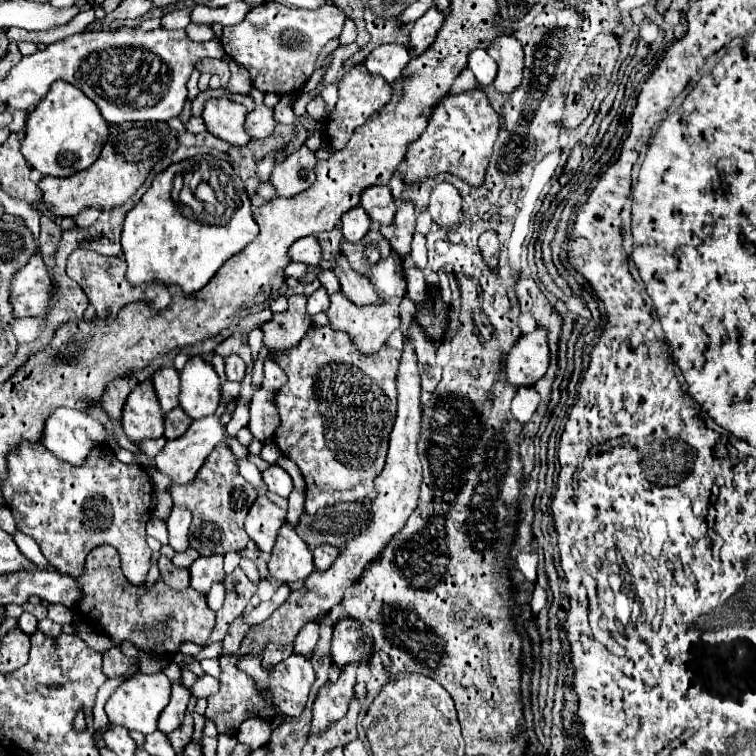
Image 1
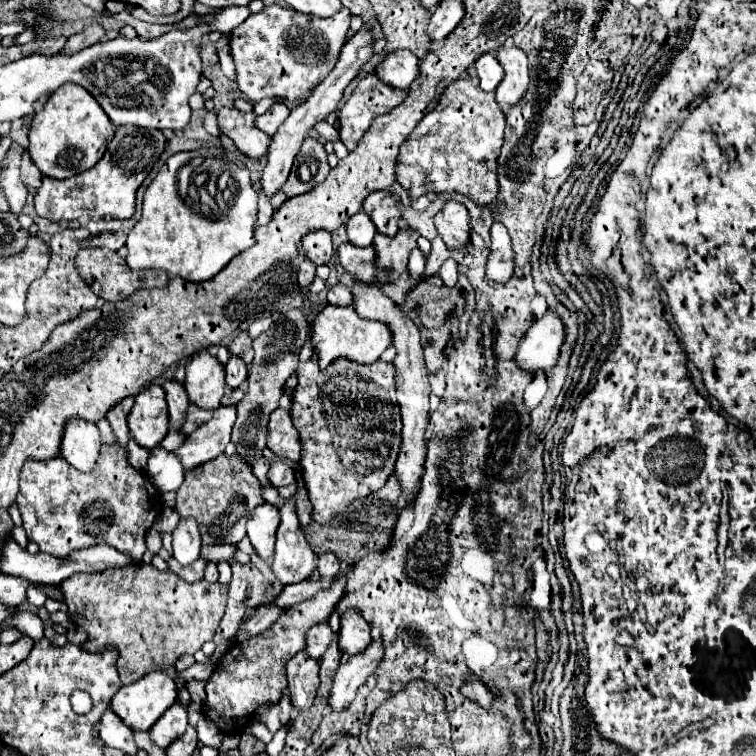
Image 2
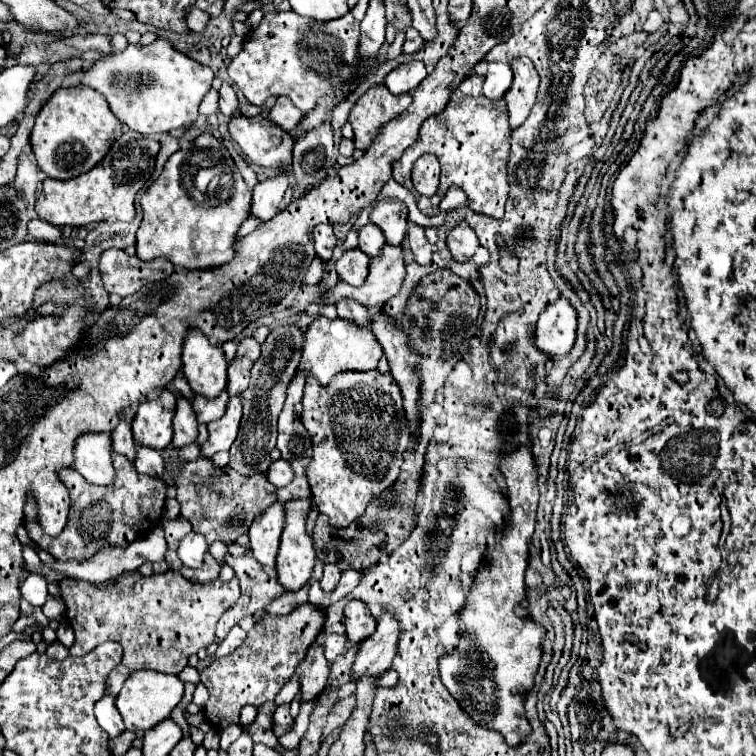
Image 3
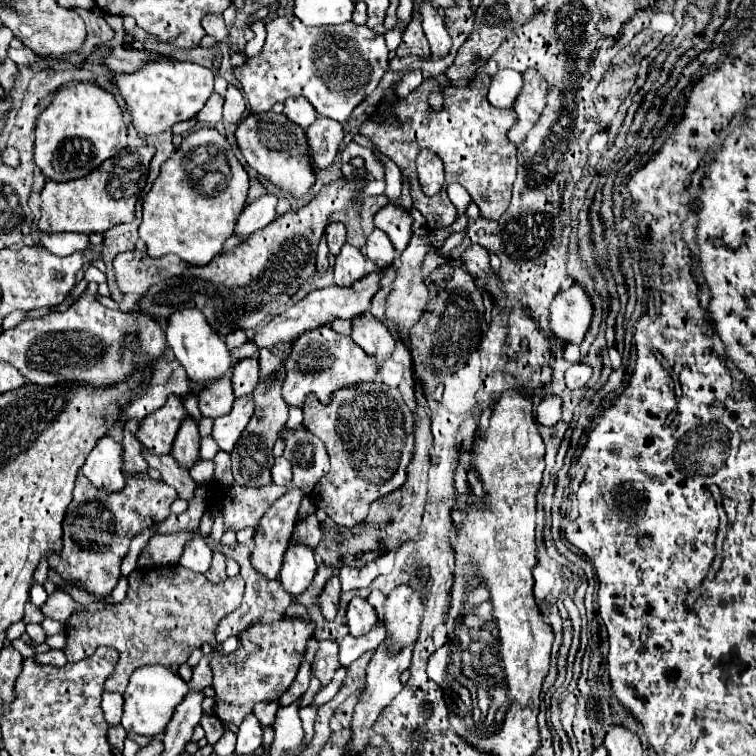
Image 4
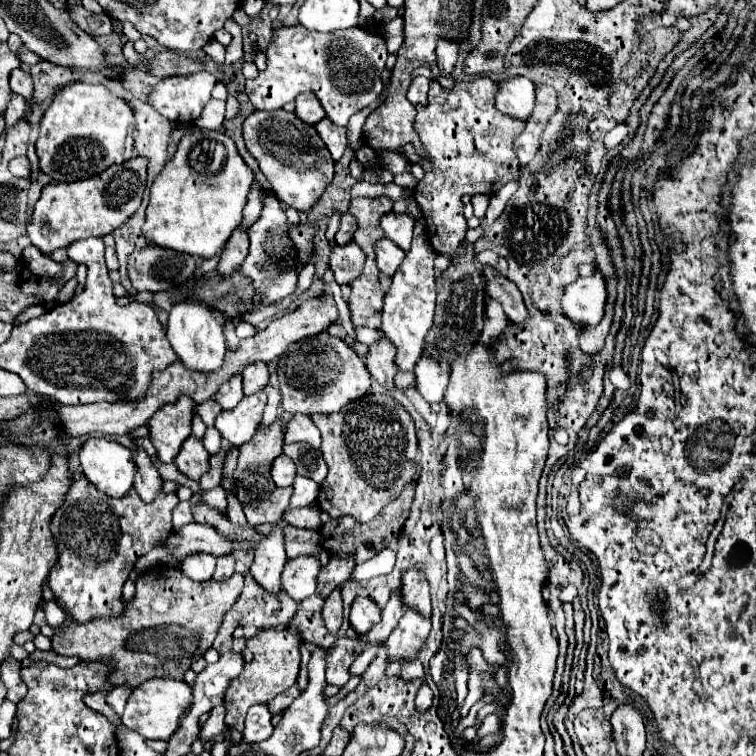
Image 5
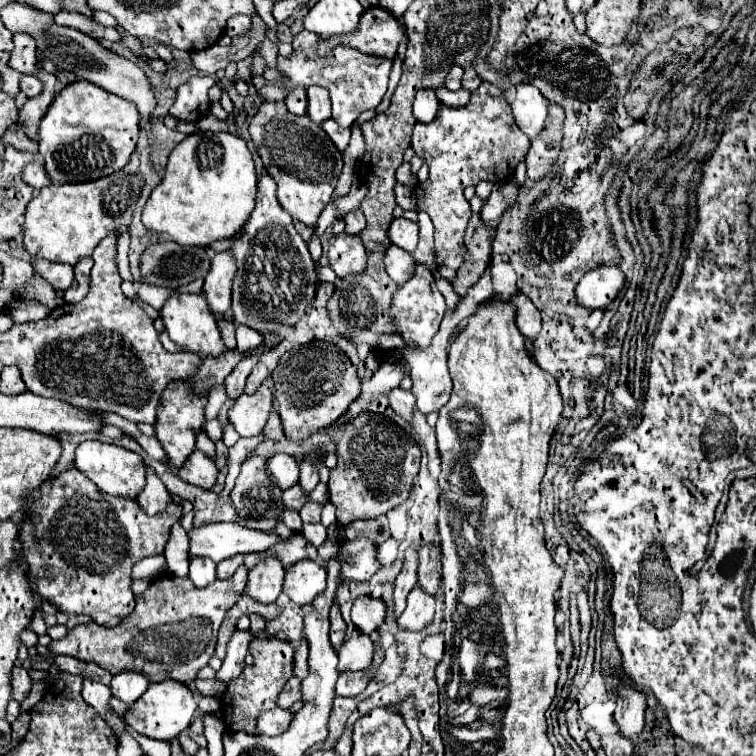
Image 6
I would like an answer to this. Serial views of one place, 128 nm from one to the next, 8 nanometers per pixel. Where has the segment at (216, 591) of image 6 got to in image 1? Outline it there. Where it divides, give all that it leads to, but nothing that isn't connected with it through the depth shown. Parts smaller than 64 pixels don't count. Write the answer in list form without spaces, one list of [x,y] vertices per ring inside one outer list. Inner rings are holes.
[[[100,544],[96,546],[88,558],[86,558],[86,568],[84,568],[84,574],[78,578],[80,584],[82,584],[82,596],[78,600],[78,612],[80,616],[86,620],[92,620],[94,624],[98,624],[102,628],[102,632],[106,632],[112,640],[114,640],[114,646],[110,650],[104,652],[104,674],[108,678],[116,678],[116,676],[134,676],[138,672],[138,658],[126,658],[122,652],[120,652],[120,642],[122,640],[130,640],[134,642],[142,652],[154,652],[154,654],[174,654],[178,652],[178,646],[180,642],[184,640],[190,640],[194,644],[204,644],[212,632],[212,624],[214,624],[214,612],[208,608],[206,604],[206,596],[192,590],[192,588],[186,588],[184,592],[172,592],[168,586],[162,584],[162,580],[158,580],[158,584],[154,586],[152,592],[146,592],[144,586],[134,586],[134,584],[128,584],[128,580],[124,580],[124,574],[120,570],[120,558],[118,558],[118,552],[116,548],[108,546],[108,544]]]

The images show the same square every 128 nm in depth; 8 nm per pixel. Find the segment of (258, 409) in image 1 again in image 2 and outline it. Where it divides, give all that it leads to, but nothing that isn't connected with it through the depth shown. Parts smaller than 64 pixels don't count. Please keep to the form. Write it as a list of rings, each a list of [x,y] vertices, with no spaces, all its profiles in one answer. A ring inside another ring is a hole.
[[[276,408],[270,412],[268,422],[268,442],[266,446],[292,462],[300,460],[300,438],[296,436],[296,428],[292,426],[292,420],[286,410]]]

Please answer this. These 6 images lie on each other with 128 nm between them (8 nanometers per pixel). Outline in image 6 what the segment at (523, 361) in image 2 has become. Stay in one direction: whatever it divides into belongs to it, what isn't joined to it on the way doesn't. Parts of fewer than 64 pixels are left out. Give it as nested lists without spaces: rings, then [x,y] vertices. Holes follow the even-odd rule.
[[[610,264],[586,272],[576,284],[576,302],[588,310],[608,310],[612,300],[624,286],[624,274],[618,266]]]

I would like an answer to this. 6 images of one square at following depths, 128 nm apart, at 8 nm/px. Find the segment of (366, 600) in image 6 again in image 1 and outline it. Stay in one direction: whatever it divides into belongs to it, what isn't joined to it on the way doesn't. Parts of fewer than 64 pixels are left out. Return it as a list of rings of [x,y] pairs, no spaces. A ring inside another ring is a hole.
[[[340,620],[334,626],[330,656],[340,670],[352,662],[368,662],[372,658],[372,640],[362,632],[356,620]]]

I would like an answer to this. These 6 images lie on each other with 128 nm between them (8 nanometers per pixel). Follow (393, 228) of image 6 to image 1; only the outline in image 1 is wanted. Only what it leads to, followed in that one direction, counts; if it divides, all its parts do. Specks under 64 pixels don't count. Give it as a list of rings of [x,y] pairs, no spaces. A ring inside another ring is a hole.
[[[372,186],[362,190],[360,206],[374,224],[390,224],[392,216],[396,214],[396,204],[388,186]]]

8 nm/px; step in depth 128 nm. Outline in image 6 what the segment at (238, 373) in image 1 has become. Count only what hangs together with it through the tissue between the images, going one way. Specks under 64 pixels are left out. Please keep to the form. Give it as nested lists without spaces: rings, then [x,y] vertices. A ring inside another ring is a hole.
[[[258,362],[254,368],[252,368],[252,372],[250,372],[250,376],[248,376],[248,380],[246,380],[246,394],[254,394],[256,392],[256,388],[266,380],[266,376],[268,376],[268,368],[264,366],[264,362]]]

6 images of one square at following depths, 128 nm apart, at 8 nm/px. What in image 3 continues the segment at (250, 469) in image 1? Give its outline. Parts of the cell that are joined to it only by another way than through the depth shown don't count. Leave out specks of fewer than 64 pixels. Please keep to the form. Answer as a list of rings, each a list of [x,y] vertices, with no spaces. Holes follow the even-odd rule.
[[[308,500],[284,502],[286,522],[280,536],[276,572],[280,584],[286,590],[300,590],[312,578],[316,554],[312,548],[312,538],[304,530],[308,512],[310,512]]]

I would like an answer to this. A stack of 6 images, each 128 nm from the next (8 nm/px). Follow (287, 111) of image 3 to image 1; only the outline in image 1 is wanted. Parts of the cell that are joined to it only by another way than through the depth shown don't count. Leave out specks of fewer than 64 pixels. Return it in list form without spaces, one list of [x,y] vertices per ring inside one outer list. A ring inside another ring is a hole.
[[[252,87],[250,95],[256,103],[256,110],[246,116],[244,130],[250,134],[250,138],[266,138],[272,134],[276,122],[272,116],[272,108],[266,108],[263,104],[263,93]]]

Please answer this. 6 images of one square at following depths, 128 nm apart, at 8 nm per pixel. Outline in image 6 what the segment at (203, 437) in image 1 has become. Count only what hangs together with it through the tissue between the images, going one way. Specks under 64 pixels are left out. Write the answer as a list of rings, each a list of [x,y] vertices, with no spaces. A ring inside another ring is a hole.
[[[262,384],[256,394],[242,394],[228,410],[228,420],[240,436],[256,436],[264,430],[272,408],[272,392]]]

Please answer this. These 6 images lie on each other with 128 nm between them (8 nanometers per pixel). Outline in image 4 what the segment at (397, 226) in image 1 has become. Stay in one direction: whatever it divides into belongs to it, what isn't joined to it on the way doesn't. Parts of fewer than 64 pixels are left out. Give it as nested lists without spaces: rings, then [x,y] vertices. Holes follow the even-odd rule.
[[[374,270],[368,276],[364,276],[362,280],[358,280],[354,286],[348,286],[348,288],[344,288],[344,286],[328,286],[328,288],[322,288],[322,290],[314,290],[308,296],[304,296],[298,304],[290,306],[284,314],[272,318],[254,336],[254,342],[258,344],[258,348],[264,348],[264,346],[272,348],[278,342],[292,342],[300,334],[304,334],[306,330],[320,328],[320,326],[328,324],[334,318],[346,318],[346,320],[350,320],[354,316],[360,316],[360,314],[364,314],[370,308],[370,300],[380,290],[380,280],[382,278],[384,278],[384,272],[376,272]]]

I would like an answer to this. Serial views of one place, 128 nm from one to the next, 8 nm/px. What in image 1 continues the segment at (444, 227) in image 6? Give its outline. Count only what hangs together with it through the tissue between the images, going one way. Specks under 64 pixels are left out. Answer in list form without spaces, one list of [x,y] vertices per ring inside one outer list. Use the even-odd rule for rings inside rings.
[[[362,64],[352,66],[354,70],[350,70],[348,74],[344,74],[338,82],[338,102],[334,106],[332,112],[328,112],[322,132],[324,138],[328,138],[328,144],[332,150],[344,148],[344,144],[350,140],[354,128],[362,126],[376,110],[380,110],[392,96],[392,86],[382,78],[382,76],[372,76],[370,72],[366,72],[366,68]],[[466,90],[462,94],[442,98],[428,120],[428,128],[416,142],[408,146],[408,170],[404,174],[404,180],[414,182],[424,180],[426,176],[436,172],[452,172],[464,182],[480,186],[488,168],[492,146],[498,136],[498,126],[500,118],[490,106],[484,92]]]

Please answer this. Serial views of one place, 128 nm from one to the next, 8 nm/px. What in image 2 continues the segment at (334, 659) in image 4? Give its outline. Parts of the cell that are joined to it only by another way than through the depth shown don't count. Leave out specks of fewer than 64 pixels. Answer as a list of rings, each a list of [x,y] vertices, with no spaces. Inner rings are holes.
[[[298,652],[286,664],[286,678],[292,706],[298,710],[310,708],[320,684],[318,662],[312,660],[306,652]]]

